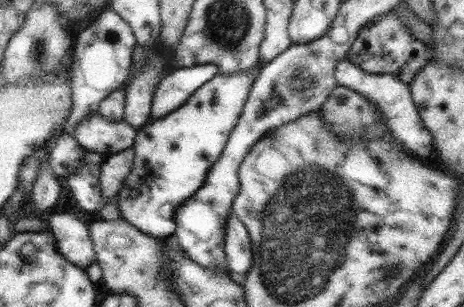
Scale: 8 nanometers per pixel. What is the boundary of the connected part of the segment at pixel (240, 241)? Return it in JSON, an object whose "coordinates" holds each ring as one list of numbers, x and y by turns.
{"coordinates":[[230,211,224,229,224,261,232,277,242,277,250,269,250,235,244,223]]}

